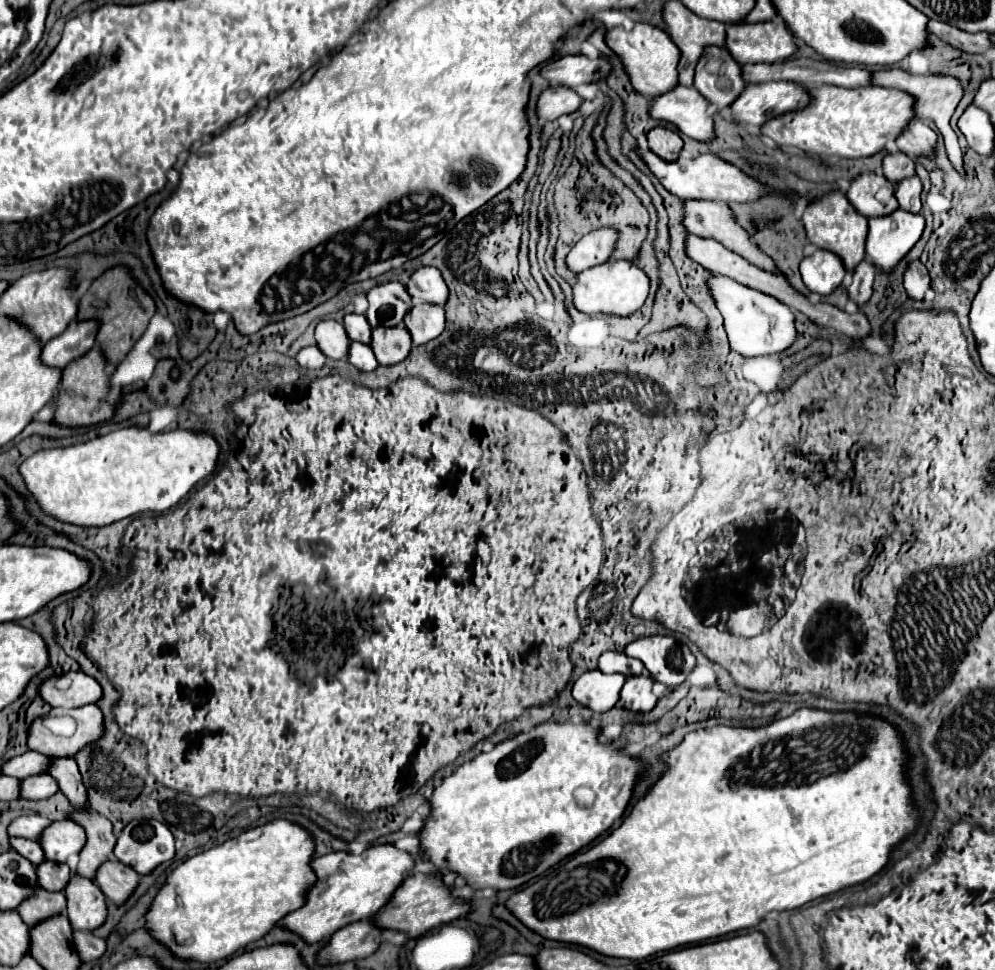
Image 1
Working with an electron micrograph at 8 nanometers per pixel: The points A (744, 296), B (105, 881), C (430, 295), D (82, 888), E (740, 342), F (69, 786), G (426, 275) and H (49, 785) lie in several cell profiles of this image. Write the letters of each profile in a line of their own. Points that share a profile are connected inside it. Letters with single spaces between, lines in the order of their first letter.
A E
B
C G
D
F
H

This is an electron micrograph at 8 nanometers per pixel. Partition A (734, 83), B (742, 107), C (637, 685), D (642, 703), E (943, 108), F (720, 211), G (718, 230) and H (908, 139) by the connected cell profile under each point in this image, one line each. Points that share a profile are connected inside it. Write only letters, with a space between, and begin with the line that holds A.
A
B
C D
E
F G
H

